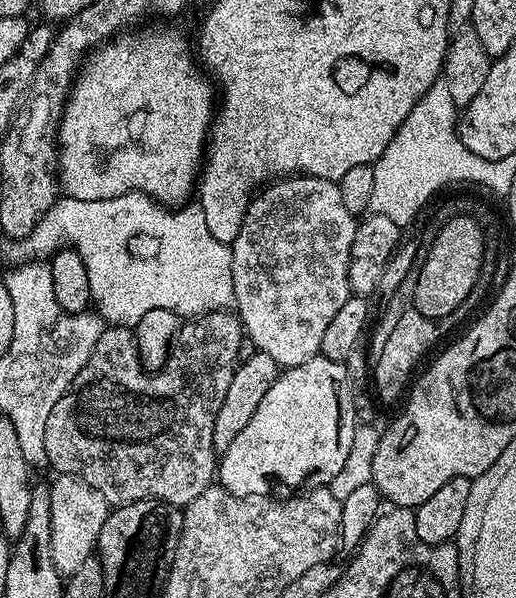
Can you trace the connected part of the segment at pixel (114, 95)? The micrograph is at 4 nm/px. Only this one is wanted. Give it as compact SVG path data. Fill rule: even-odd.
M156 28L153 32L135 32L117 35L101 44L83 61L76 82L72 85L72 91L69 92L68 100L64 104L64 114L60 118L58 184L64 196L79 200L105 200L106 198L118 198L127 192L140 192L165 206L183 206L193 199L198 188L198 177L202 171L202 161L206 156L206 145L210 139L214 109L218 104L217 97L214 95L214 84L207 75L200 76L201 69L194 59L193 49L192 52L188 49L188 40L178 29Z

